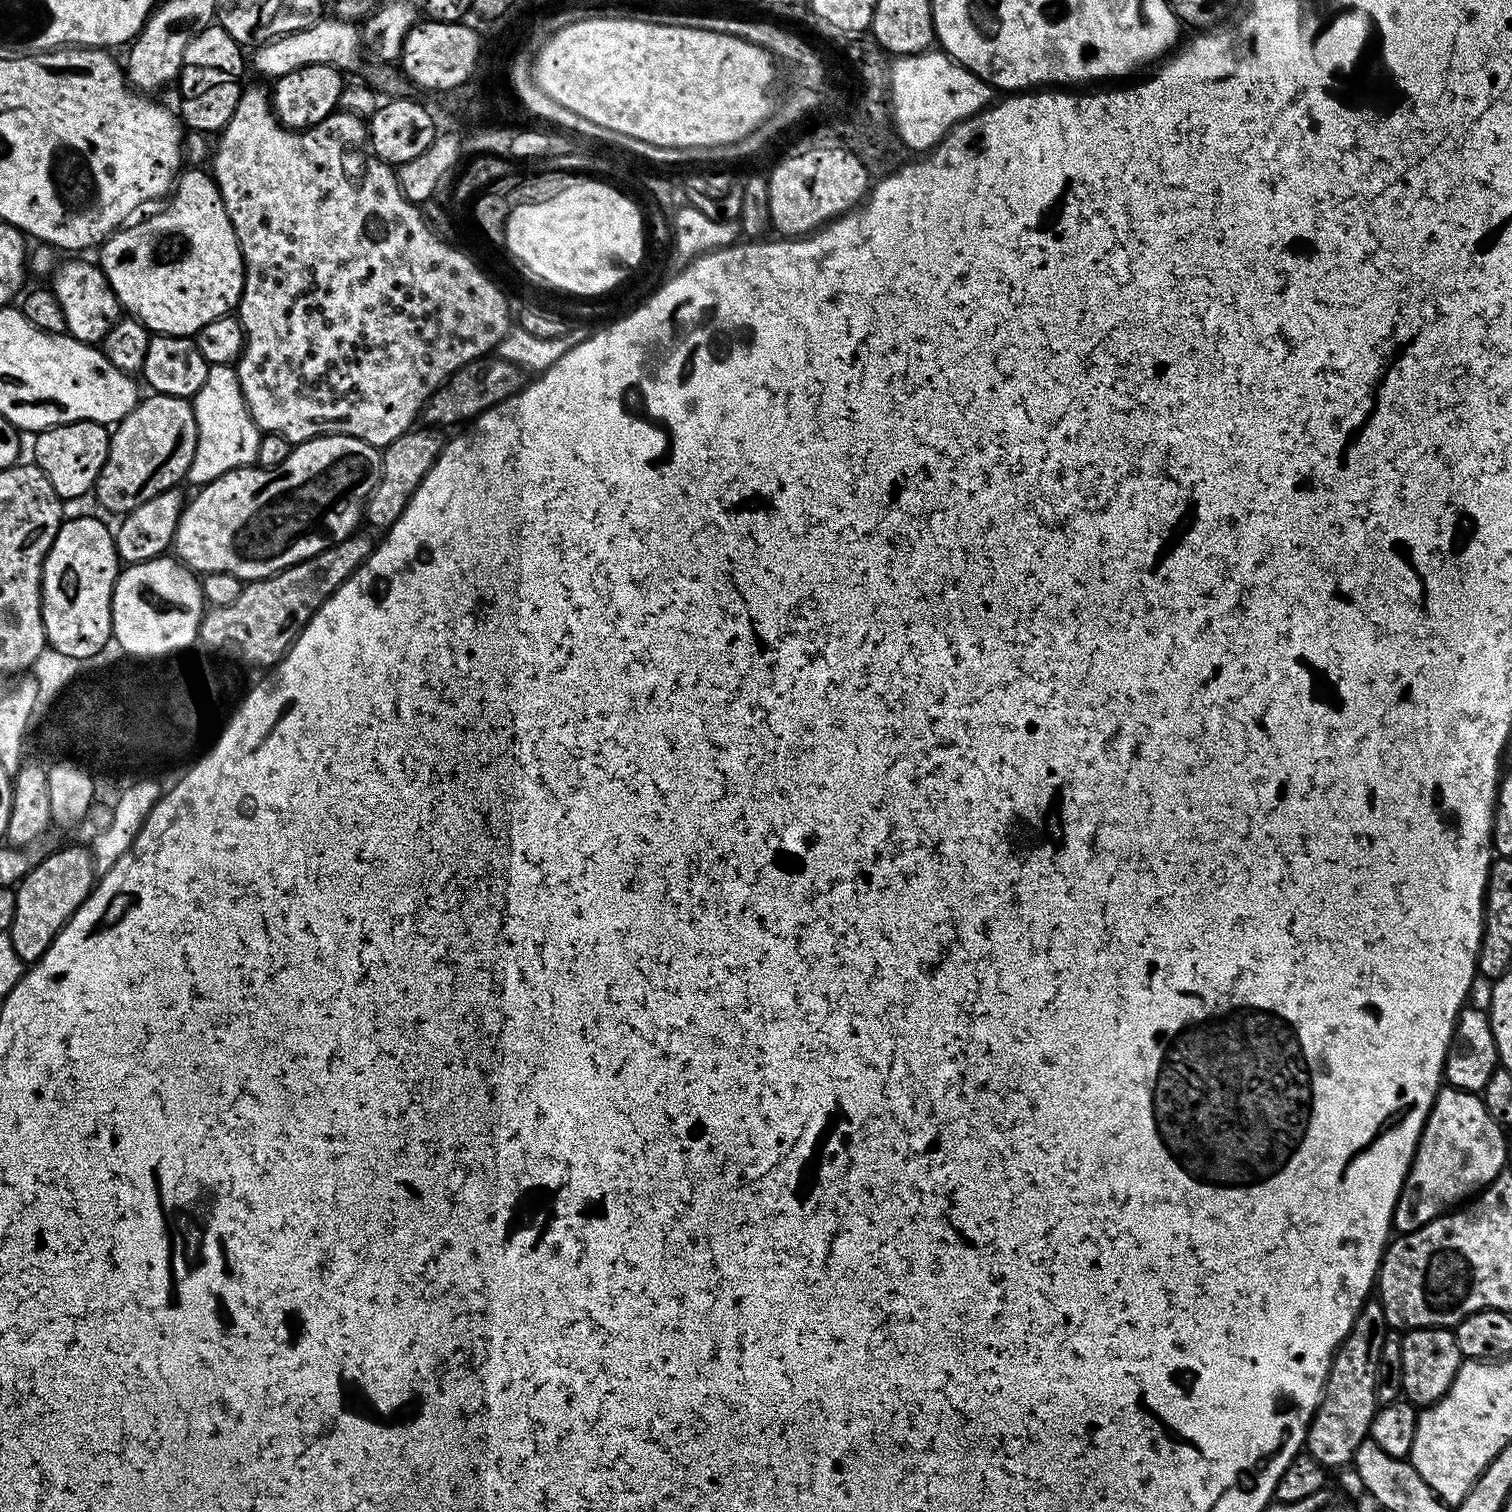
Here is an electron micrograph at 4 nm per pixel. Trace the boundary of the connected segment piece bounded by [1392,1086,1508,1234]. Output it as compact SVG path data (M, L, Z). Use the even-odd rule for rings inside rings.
M1451 1086L1441 1087L1432 1103L1428 1121L1424 1123L1412 1169L1392 1215L1395 1231L1403 1234L1418 1230L1487 1188L1507 1165L1504 1163L1508 1160L1508 1140L1504 1135L1505 1129L1490 1118L1477 1093L1463 1092Z

